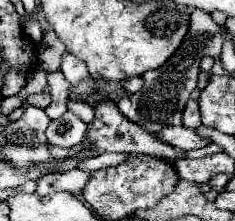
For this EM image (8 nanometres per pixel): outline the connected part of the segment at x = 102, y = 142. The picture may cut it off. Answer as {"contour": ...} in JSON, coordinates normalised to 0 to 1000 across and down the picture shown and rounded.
{"contour":[[[447,448],[430,466],[404,475],[404,538],[370,584],[370,629],[396,638],[396,674],[387,683],[540,683],[540,692],[609,692],[609,701],[651,701],[702,729],[745,729],[753,719],[753,683],[728,656],[694,656],[694,638],[660,638],[651,611],[634,611],[617,584],[600,584],[591,566],[540,548],[540,529],[523,529],[506,511],[506,493],[489,484],[481,457]]]}

